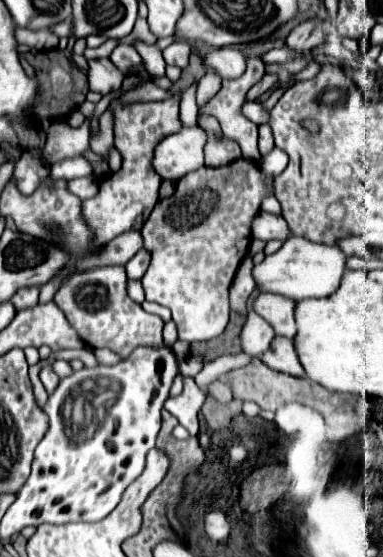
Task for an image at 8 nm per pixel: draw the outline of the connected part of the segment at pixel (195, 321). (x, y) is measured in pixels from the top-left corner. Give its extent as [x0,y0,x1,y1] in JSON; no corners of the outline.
[141,160,273,342]

